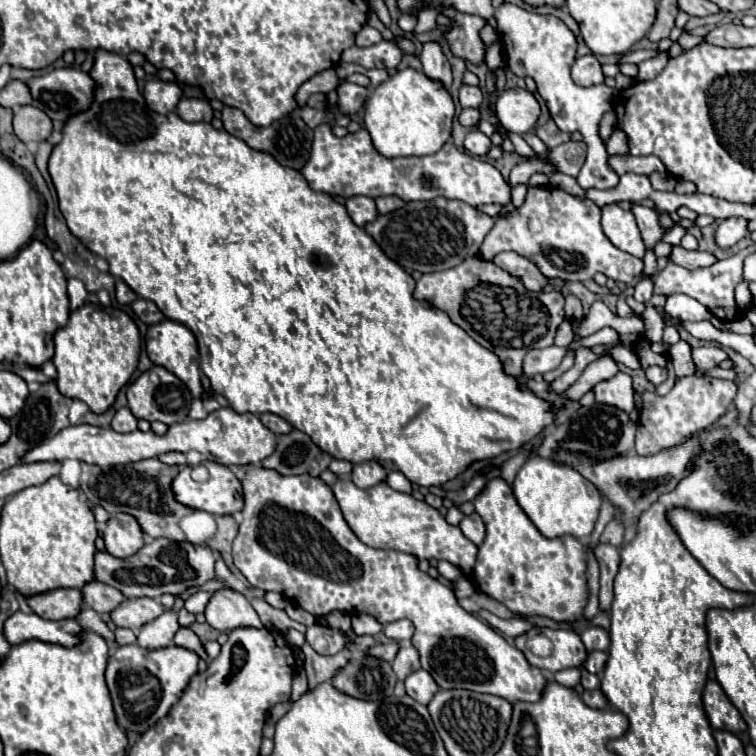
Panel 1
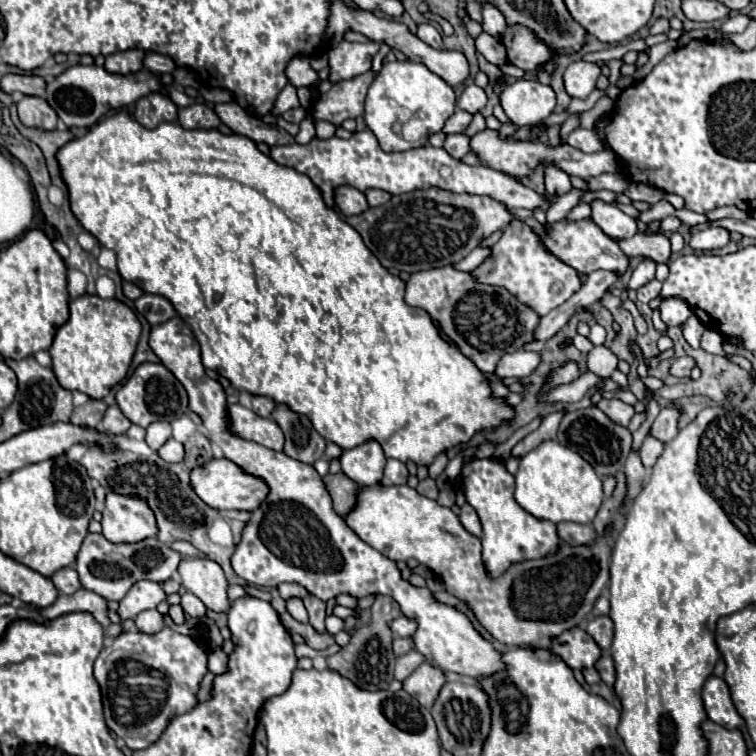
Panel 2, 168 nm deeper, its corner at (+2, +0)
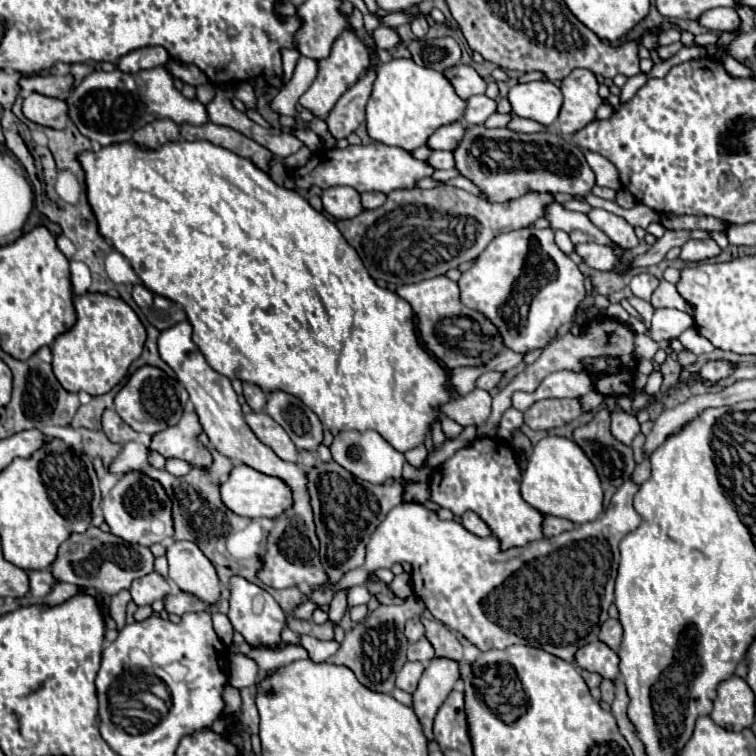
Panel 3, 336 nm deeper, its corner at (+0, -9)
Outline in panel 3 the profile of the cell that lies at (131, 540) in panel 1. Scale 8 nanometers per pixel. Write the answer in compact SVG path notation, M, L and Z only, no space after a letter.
M131 470L119 476L117 484L111 488L111 492L103 498L103 516L105 522L111 526L111 532L125 542L139 544L139 546L151 546L155 542L163 542L165 538L173 536L173 514L171 514L173 502L159 480L153 480L151 476Z

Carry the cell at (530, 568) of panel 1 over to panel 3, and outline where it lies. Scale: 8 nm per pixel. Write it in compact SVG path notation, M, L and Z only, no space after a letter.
M475 438L469 446L457 450L449 460L445 460L429 480L431 500L443 508L449 508L453 514L461 516L467 510L477 512L493 536L501 540L503 548L525 546L527 542L543 538L541 522L543 514L529 506L519 490L521 470L517 464L517 456L511 446L501 438Z

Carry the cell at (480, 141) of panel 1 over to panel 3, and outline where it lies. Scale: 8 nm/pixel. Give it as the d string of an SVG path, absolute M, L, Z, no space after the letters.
M431 152L431 156L425 160L433 168L453 168L453 158L451 152Z

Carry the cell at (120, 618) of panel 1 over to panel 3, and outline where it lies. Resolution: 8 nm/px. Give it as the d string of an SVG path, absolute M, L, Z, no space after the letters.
M151 572L143 578L137 578L131 584L129 592L131 592L133 602L137 606L143 606L143 604L151 604L157 598L165 598L171 592L171 586L159 572Z

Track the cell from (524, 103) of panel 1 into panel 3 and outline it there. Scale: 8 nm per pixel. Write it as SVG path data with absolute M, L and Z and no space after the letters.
M539 80L515 84L509 90L509 102L513 106L513 114L551 126L559 116L563 96L557 84Z

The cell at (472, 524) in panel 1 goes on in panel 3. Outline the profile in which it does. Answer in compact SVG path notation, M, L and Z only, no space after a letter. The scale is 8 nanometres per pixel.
M465 512L461 518L463 518L461 524L463 524L469 532L473 532L473 534L477 534L477 536L491 536L489 526L487 526L475 512Z

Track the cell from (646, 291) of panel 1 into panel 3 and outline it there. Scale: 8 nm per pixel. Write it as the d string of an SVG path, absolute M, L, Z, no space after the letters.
M661 280L659 288L653 292L651 296L651 306L653 308L677 308L677 310L685 310L685 300L681 298L681 294L677 292L675 284Z

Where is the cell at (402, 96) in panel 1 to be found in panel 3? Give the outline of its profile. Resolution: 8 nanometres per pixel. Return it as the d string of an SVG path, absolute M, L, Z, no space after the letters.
M393 58L377 68L373 92L367 102L367 134L381 144L411 152L423 146L439 126L461 120L465 108L465 100L455 94L453 84L443 72L417 66L411 58Z

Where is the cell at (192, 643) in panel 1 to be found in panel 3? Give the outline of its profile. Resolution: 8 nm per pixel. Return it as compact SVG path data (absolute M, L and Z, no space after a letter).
M177 592L177 594L169 594L163 598L165 602L165 610L169 614L185 614L185 612L197 612L197 610L207 610L207 604L203 600L199 600L197 596L189 594L189 592Z

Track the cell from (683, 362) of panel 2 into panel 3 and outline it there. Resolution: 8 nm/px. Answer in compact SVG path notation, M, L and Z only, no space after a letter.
M711 360L711 362L705 362L701 366L701 376L711 380L711 382L717 382L721 378L727 378L735 372L735 366L729 362L729 360Z

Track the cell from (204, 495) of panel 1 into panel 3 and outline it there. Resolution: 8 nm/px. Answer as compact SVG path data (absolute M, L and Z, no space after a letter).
M247 464L233 466L229 480L223 482L221 486L221 498L229 510L235 510L235 514L247 516L247 518L277 518L287 508L293 506L293 494L287 482L283 482L281 478L257 472Z

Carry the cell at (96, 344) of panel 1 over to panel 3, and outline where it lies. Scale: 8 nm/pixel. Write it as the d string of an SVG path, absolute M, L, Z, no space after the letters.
M83 294L73 298L77 322L71 330L59 334L51 344L53 372L69 392L85 390L91 396L107 394L125 376L133 360L139 358L145 344L145 326L129 304L107 294Z

